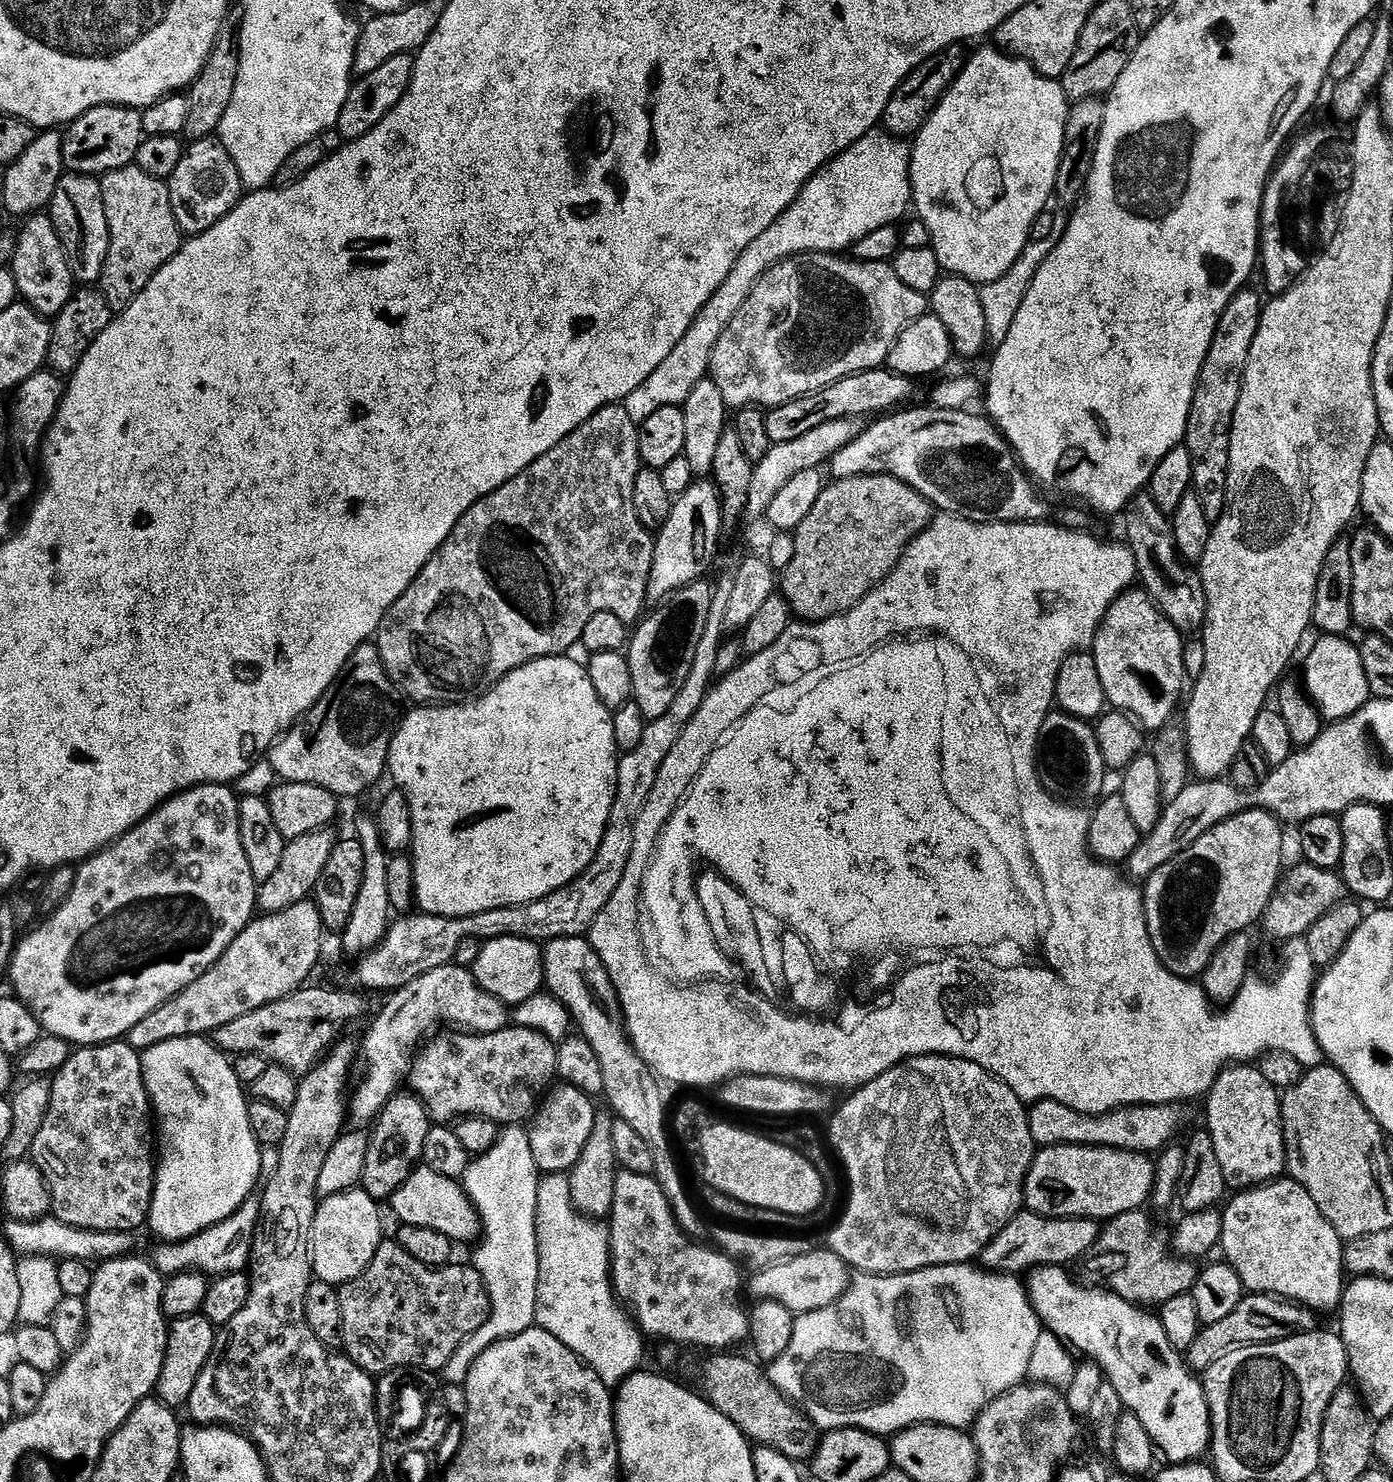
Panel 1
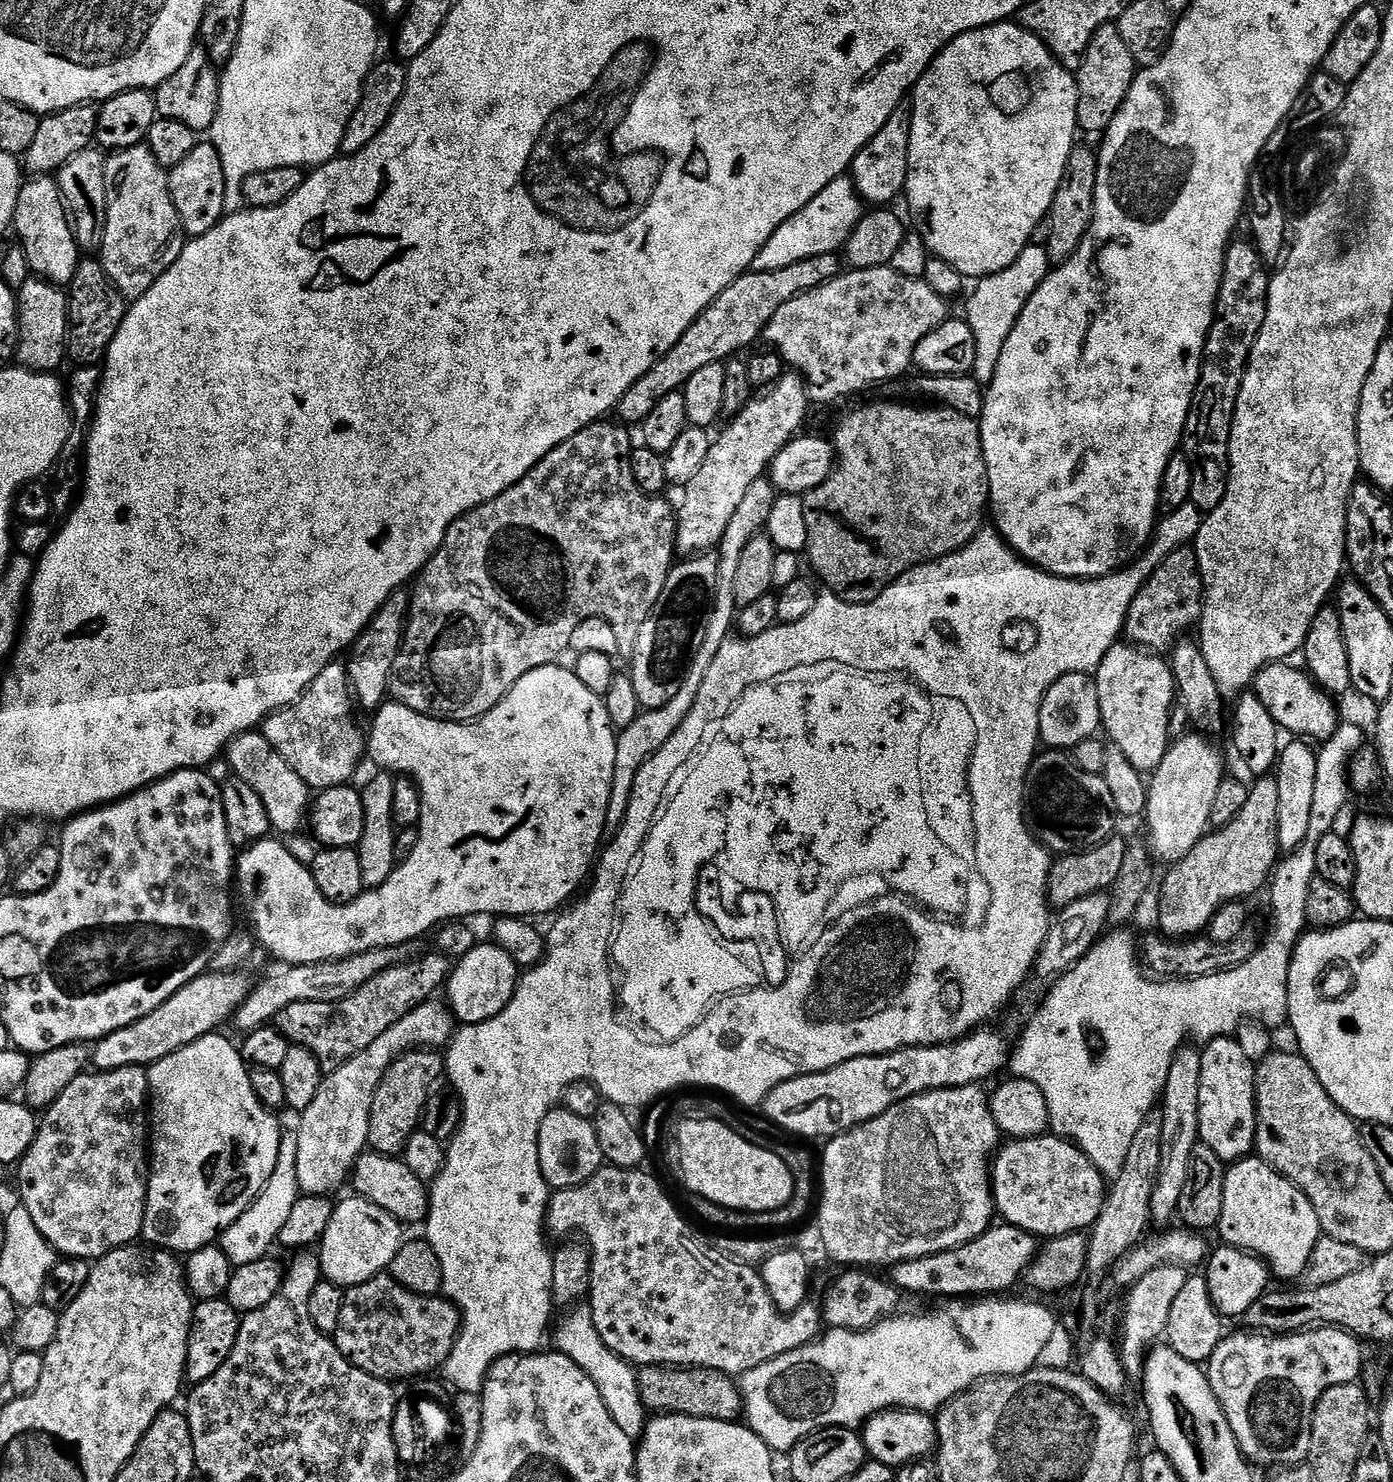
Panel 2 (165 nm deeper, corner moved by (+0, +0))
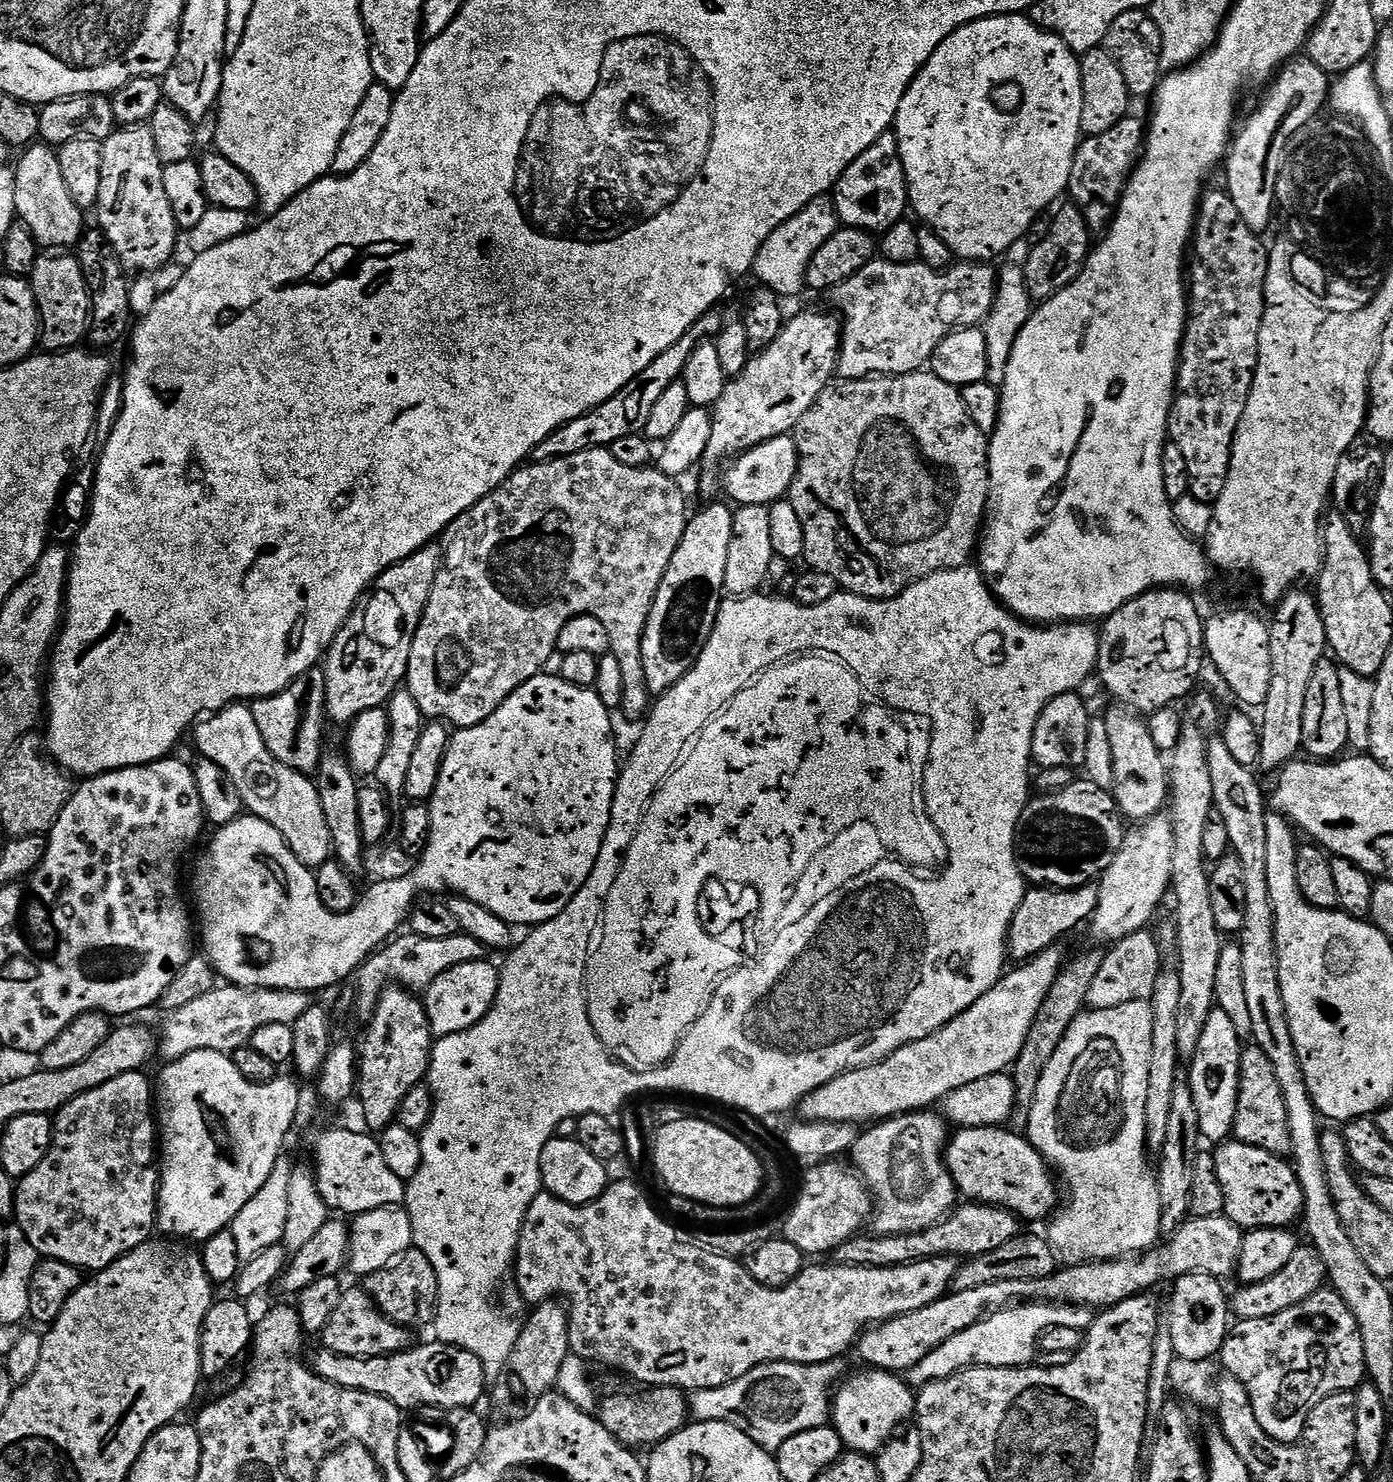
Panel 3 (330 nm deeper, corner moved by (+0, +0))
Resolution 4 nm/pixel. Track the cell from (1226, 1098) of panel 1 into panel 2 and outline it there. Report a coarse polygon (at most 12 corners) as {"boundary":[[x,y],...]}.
{"boundary":[[1232,1036],[1203,1045],[1199,1143],[1256,1147],[1256,1064]]}

